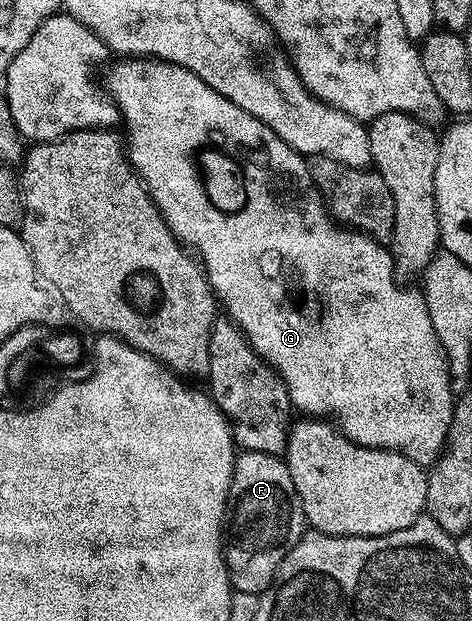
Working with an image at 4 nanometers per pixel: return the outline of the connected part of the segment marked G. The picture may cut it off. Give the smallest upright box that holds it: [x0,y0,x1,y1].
[107,60,455,467]

